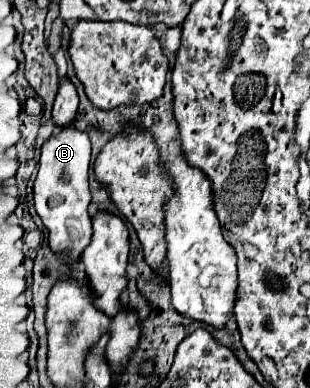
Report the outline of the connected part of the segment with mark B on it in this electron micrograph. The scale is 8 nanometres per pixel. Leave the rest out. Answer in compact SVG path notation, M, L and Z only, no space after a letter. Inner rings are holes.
M60 78L58 82L58 92L54 100L54 110L52 118L58 124L54 134L44 142L40 162L38 162L38 176L34 180L34 208L38 216L42 218L44 226L48 228L48 242L54 252L60 250L70 250L72 258L80 256L82 250L86 248L90 236L92 236L92 224L88 216L88 206L90 206L90 190L88 190L88 170L90 170L90 152L92 144L86 132L76 130L72 124L72 118L78 110L78 92L74 84L68 78ZM62 176L66 176L70 182L64 184ZM68 220L80 220L70 224Z

